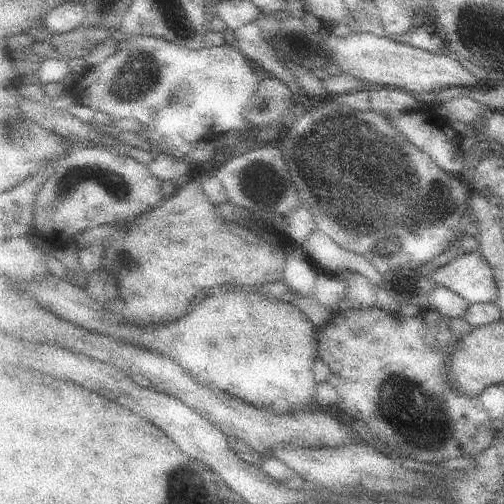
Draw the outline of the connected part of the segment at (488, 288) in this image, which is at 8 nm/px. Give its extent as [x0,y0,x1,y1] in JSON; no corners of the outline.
[430,250,499,305]

